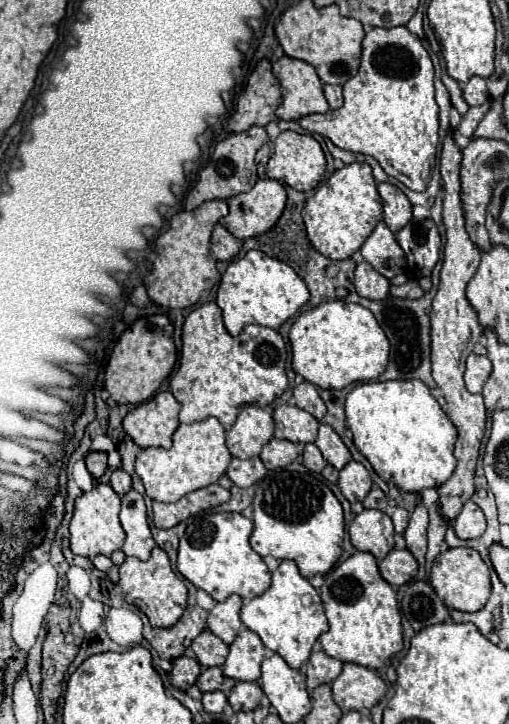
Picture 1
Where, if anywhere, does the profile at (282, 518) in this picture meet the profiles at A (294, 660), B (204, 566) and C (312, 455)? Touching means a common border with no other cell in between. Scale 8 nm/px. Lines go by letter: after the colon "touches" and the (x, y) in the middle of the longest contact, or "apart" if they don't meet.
A: touches (297, 567)
B: touches (250, 545)
C: touches (309, 469)

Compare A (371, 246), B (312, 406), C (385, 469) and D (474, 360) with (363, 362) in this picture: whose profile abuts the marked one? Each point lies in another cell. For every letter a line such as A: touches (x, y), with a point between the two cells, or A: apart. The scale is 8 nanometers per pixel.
A: apart
B: touches (311, 383)
C: touches (366, 381)
D: apart

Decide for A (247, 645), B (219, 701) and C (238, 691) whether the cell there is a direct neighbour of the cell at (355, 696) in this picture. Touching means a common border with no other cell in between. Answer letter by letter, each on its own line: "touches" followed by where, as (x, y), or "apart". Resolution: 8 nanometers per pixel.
A: apart
B: apart
C: apart

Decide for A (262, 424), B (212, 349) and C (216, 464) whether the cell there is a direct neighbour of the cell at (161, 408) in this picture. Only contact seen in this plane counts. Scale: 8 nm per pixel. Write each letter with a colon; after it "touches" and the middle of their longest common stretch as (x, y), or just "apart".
A: apart
B: touches (178, 402)
C: touches (164, 447)

